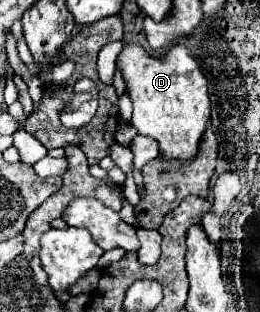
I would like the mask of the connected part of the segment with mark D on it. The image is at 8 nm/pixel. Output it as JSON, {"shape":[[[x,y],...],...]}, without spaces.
{"shape":[[[126,45],[118,55],[118,67],[124,73],[126,89],[134,103],[132,127],[138,135],[152,137],[160,145],[160,159],[164,163],[188,163],[198,155],[202,135],[210,121],[208,83],[190,51],[174,45],[164,57],[150,57],[140,45]]]}

